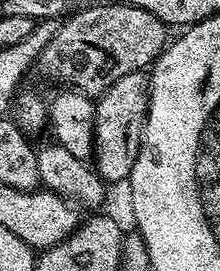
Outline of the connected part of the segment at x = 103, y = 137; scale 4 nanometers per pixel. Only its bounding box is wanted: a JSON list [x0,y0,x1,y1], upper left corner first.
[92,71,150,185]

